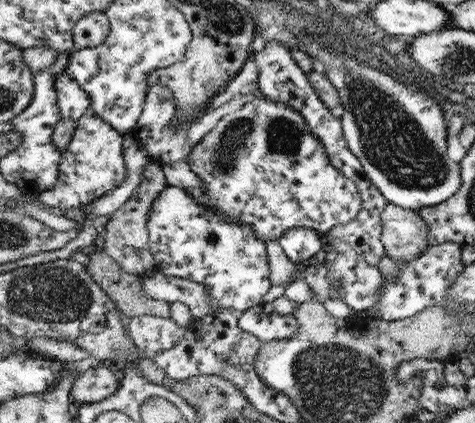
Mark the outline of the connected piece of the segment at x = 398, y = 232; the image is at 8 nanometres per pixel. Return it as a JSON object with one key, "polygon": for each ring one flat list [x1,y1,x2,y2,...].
{"polygon":[[386,204,382,213,381,242,386,254,398,265,410,263,431,246,428,223,418,210]]}

